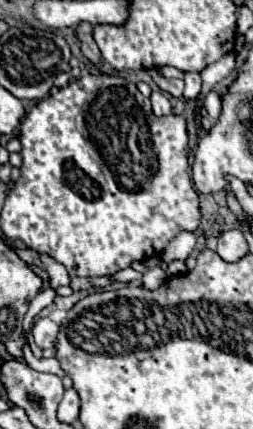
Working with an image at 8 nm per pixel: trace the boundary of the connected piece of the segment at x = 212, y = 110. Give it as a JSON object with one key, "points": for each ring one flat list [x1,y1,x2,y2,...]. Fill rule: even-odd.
{"points":[[211,91,211,93,207,93,203,107,205,107,205,111,209,113,209,117,215,121,215,119,219,117,219,109,221,109,221,97,219,97,217,93,213,93,213,91]]}

